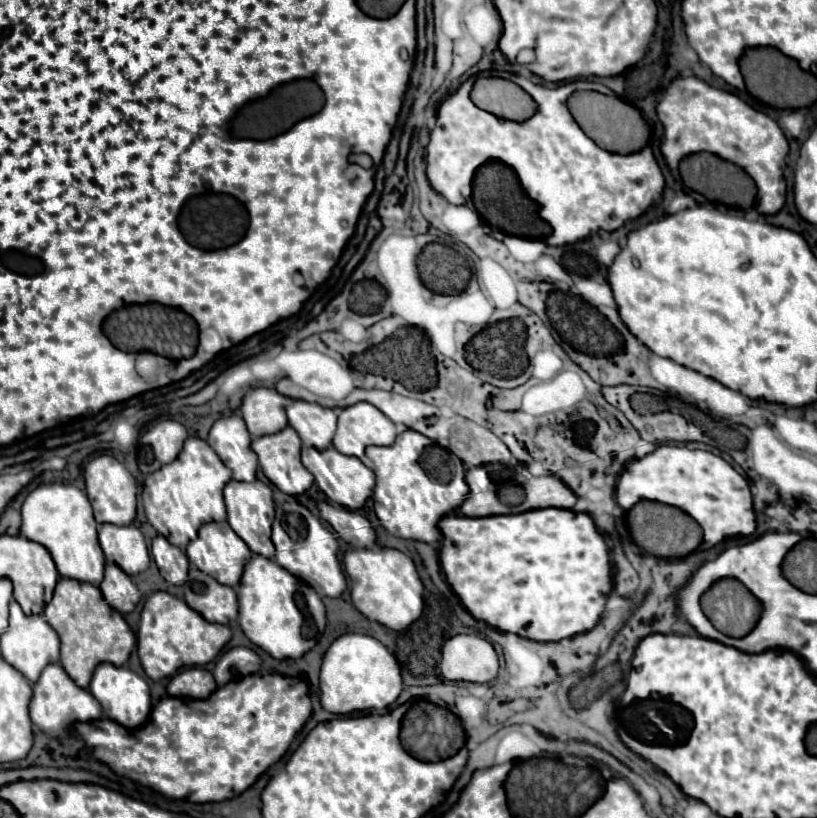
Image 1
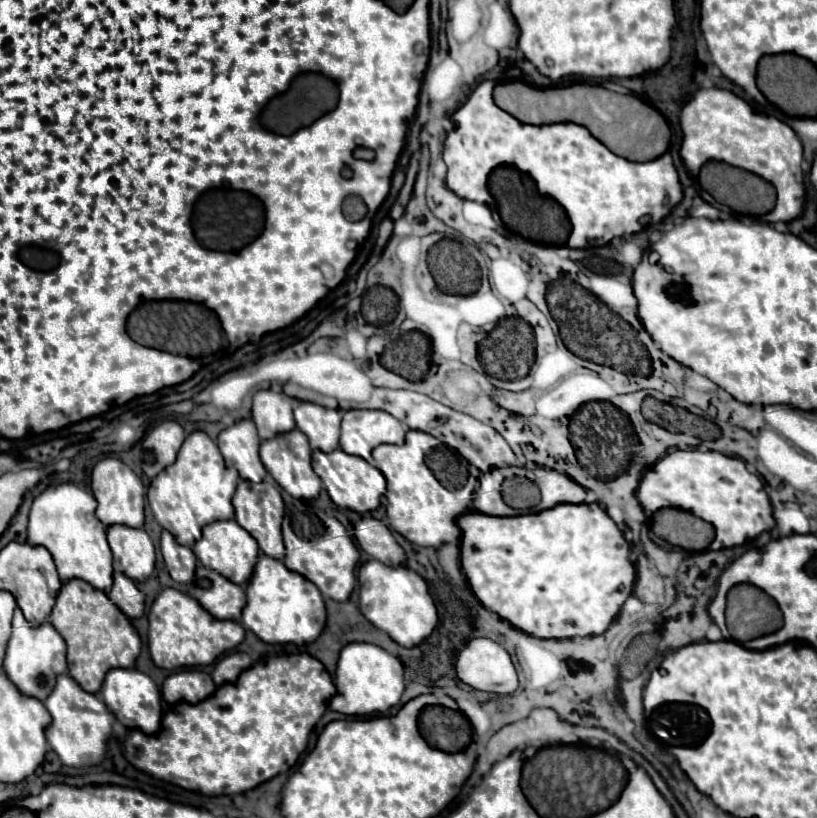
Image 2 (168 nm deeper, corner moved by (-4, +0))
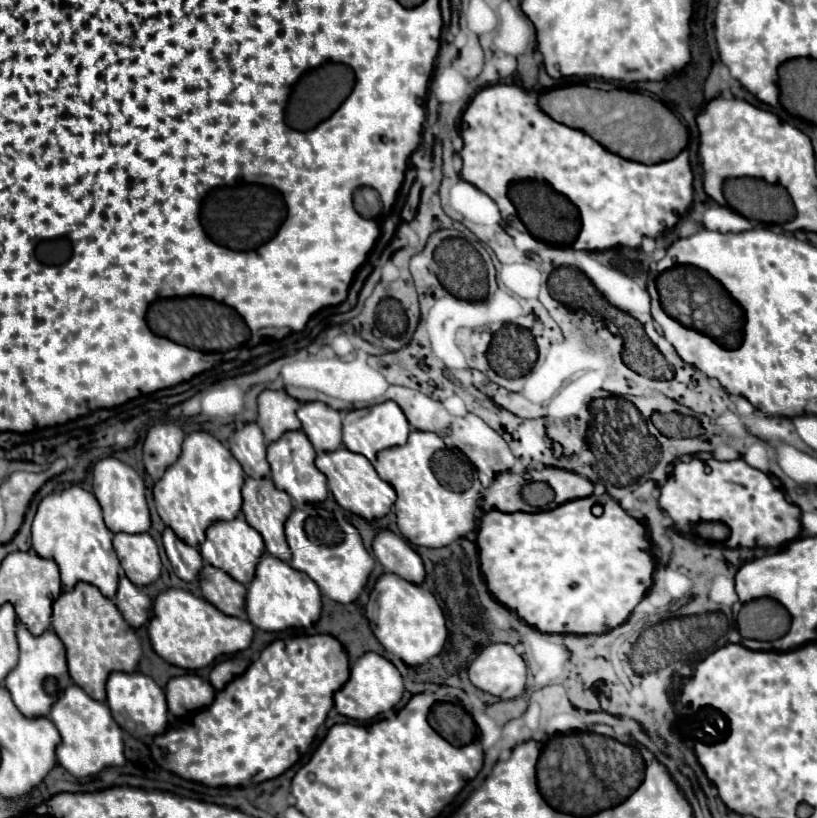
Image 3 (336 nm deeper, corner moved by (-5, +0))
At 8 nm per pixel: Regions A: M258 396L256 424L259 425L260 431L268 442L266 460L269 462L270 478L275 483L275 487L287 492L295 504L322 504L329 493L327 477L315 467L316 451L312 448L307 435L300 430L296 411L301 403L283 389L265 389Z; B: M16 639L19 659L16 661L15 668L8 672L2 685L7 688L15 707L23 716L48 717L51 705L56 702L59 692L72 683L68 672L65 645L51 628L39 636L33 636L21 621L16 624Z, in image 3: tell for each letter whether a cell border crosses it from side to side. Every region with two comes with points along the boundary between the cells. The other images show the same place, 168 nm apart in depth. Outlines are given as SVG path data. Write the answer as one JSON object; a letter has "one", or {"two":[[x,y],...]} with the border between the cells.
{"A":{"two":[[299,430],[285,431],[276,440],[268,443]]},"B":"one"}

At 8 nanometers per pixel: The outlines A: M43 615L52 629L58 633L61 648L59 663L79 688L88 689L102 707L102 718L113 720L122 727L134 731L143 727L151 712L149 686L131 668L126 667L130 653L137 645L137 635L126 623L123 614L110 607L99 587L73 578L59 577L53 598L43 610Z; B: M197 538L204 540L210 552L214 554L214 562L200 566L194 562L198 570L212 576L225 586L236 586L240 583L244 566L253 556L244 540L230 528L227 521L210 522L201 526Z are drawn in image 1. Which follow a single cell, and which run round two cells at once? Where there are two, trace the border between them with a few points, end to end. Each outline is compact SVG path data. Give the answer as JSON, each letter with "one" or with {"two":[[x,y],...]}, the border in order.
{"A":{"two":[[125,666],[123,664],[117,666],[109,662],[101,662],[93,670],[88,688]]},"B":"one"}

